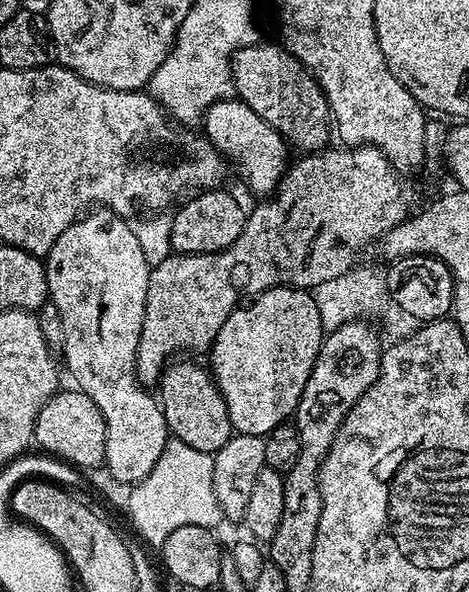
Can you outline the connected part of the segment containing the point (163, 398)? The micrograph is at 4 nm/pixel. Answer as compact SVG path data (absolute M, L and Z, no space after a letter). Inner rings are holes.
M180 362L169 363L164 369L158 385L158 403L164 409L168 431L194 450L214 454L234 434L226 402L205 365L176 363Z

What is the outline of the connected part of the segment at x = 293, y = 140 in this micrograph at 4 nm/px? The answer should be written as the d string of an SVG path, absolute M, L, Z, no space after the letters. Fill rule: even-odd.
M260 42L250 47L240 48L232 56L230 63L235 95L244 104L250 106L259 117L262 117L271 128L275 129L291 147L298 146L299 151L306 154L323 151L331 141L329 138L332 138L332 128L328 99L321 91L320 84L296 58L289 54L283 45L276 42L263 44Z

